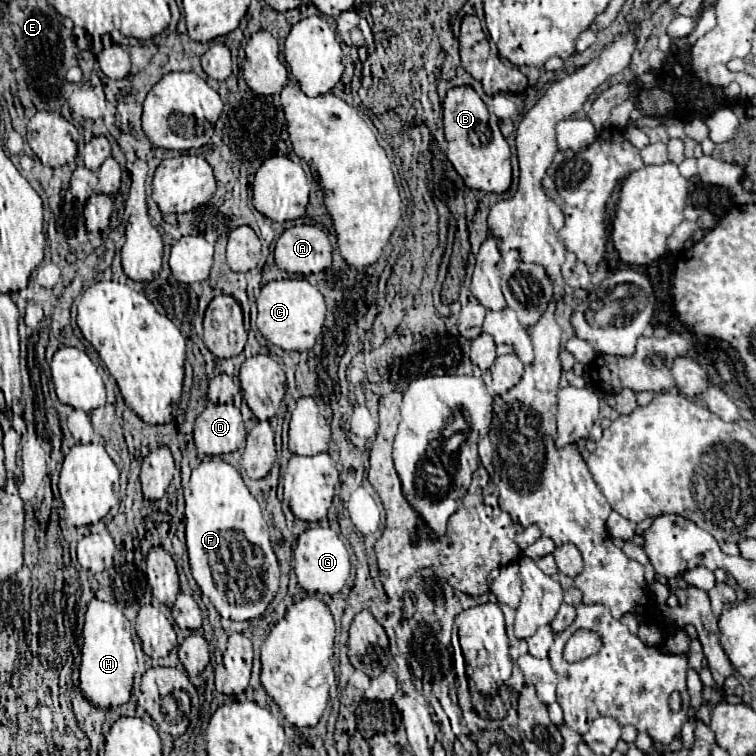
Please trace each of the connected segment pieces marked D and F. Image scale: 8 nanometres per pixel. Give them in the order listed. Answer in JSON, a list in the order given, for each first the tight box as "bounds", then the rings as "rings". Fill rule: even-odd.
[{"bounds":[194,404,246,456],"rings":[[[208,404],[194,424],[194,444],[200,454],[218,456],[246,442],[242,414],[232,404]]]},{"bounds":[184,458,280,620],"rings":[[[220,458],[192,470],[184,490],[186,544],[192,576],[222,618],[252,620],[264,614],[278,592],[280,568],[268,538],[262,508],[246,488],[240,472]],[[270,560],[270,568],[266,568]]]}]

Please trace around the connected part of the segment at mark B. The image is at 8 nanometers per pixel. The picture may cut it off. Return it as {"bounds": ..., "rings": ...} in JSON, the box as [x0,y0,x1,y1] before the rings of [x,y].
{"bounds":[444,86,510,194],"rings":[[[458,86],[448,90],[444,100],[444,134],[448,140],[446,156],[468,188],[496,194],[504,194],[510,188],[510,146],[502,132],[492,126],[488,108],[472,86]]]}

